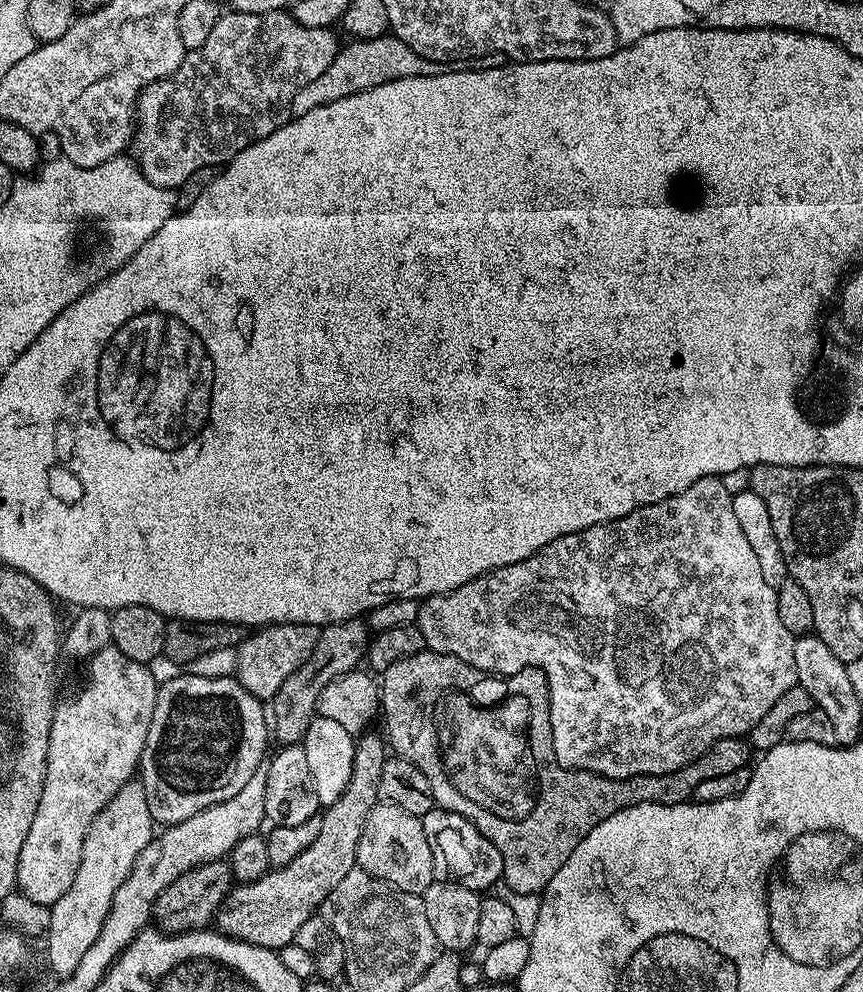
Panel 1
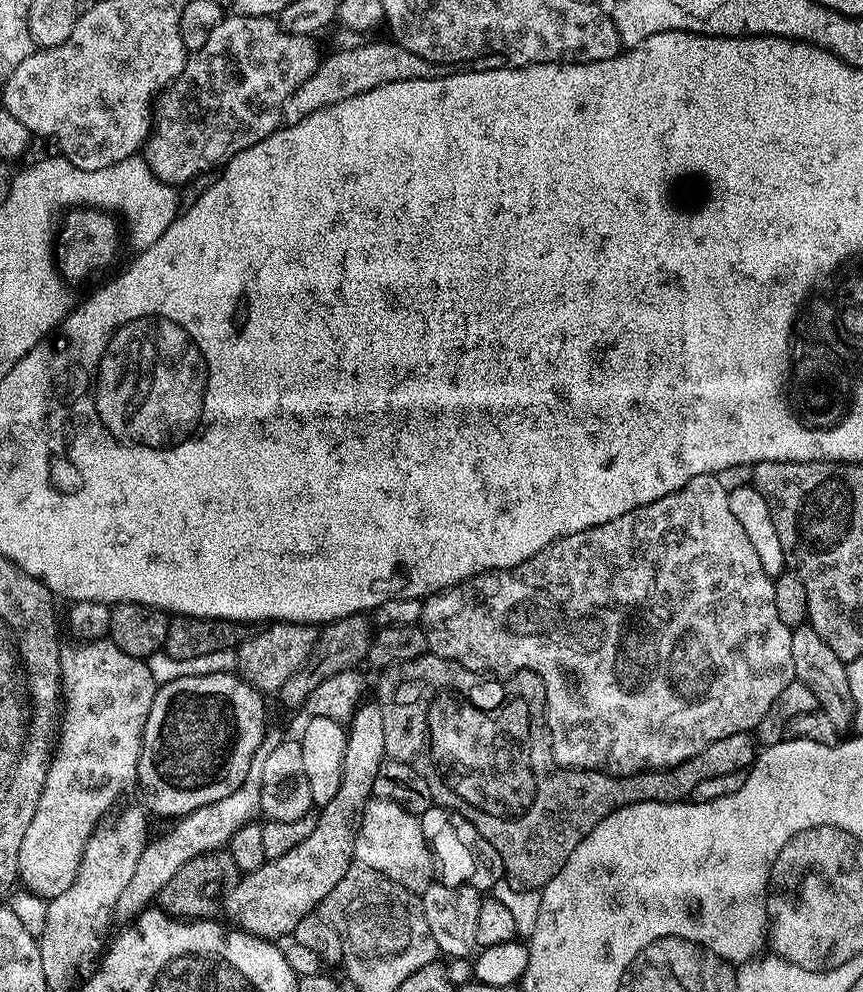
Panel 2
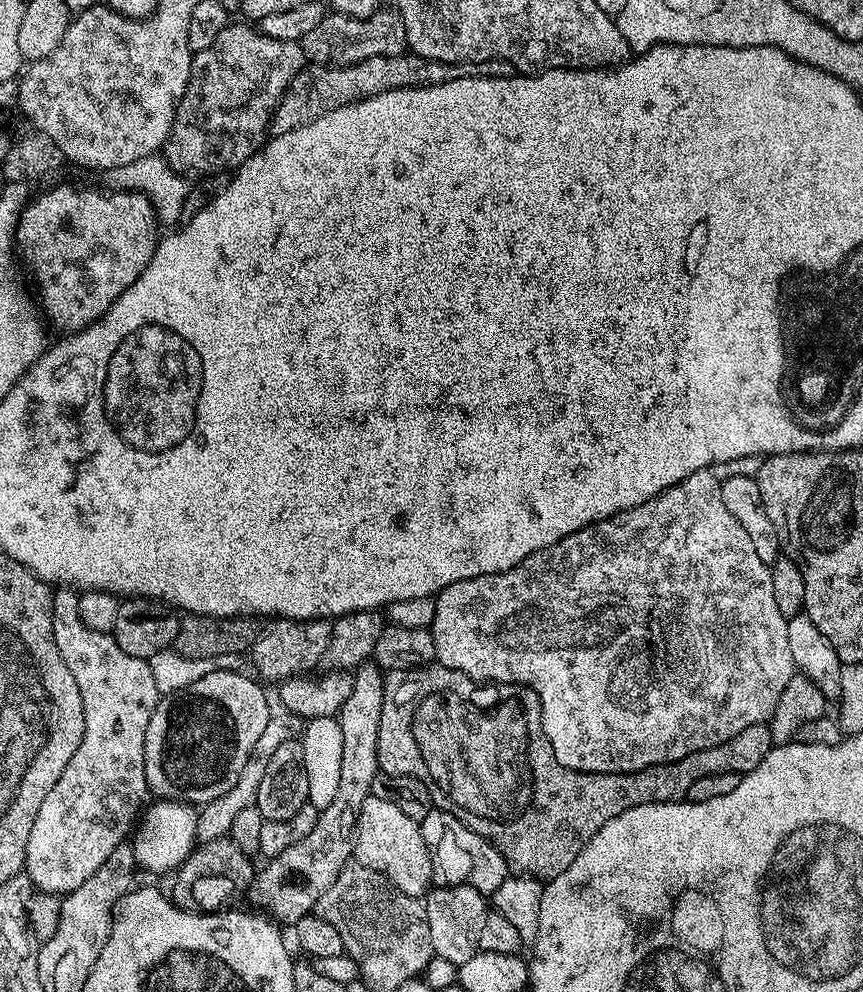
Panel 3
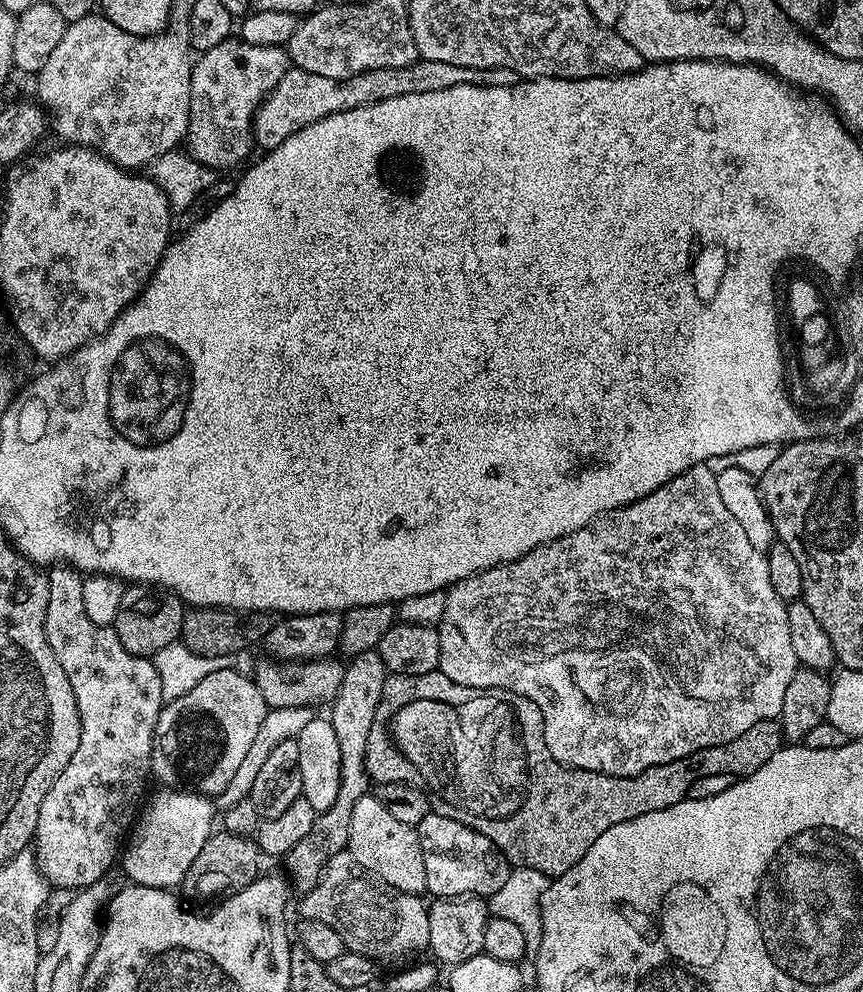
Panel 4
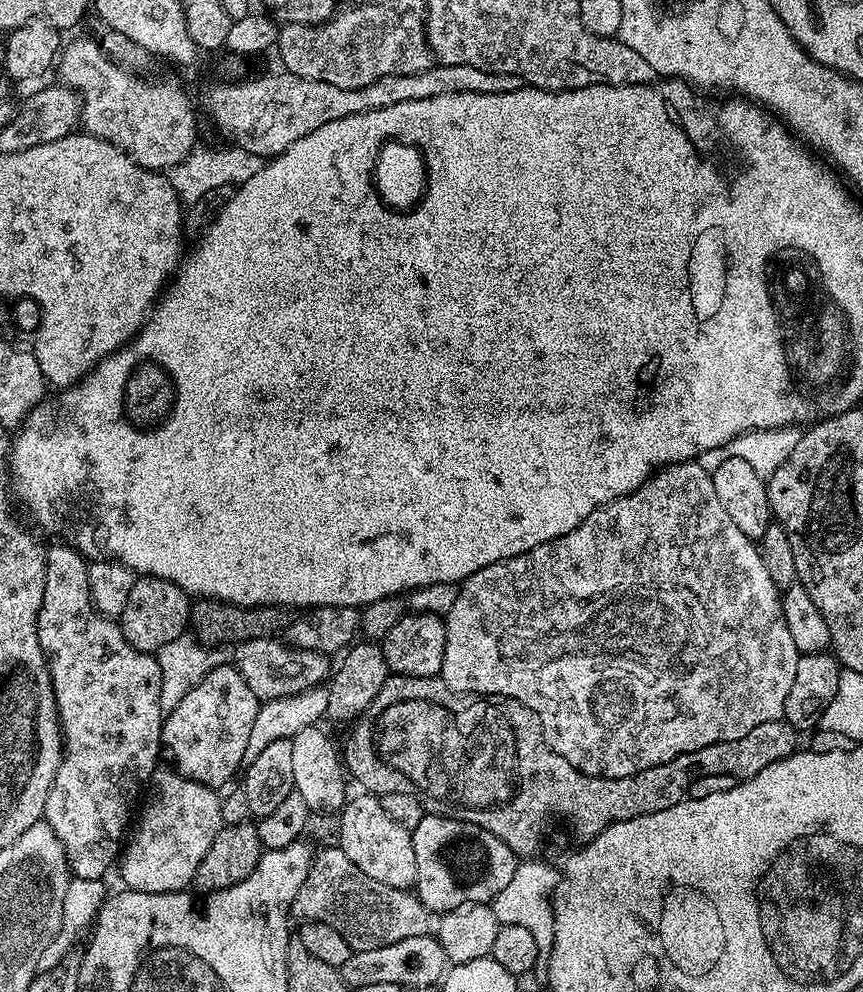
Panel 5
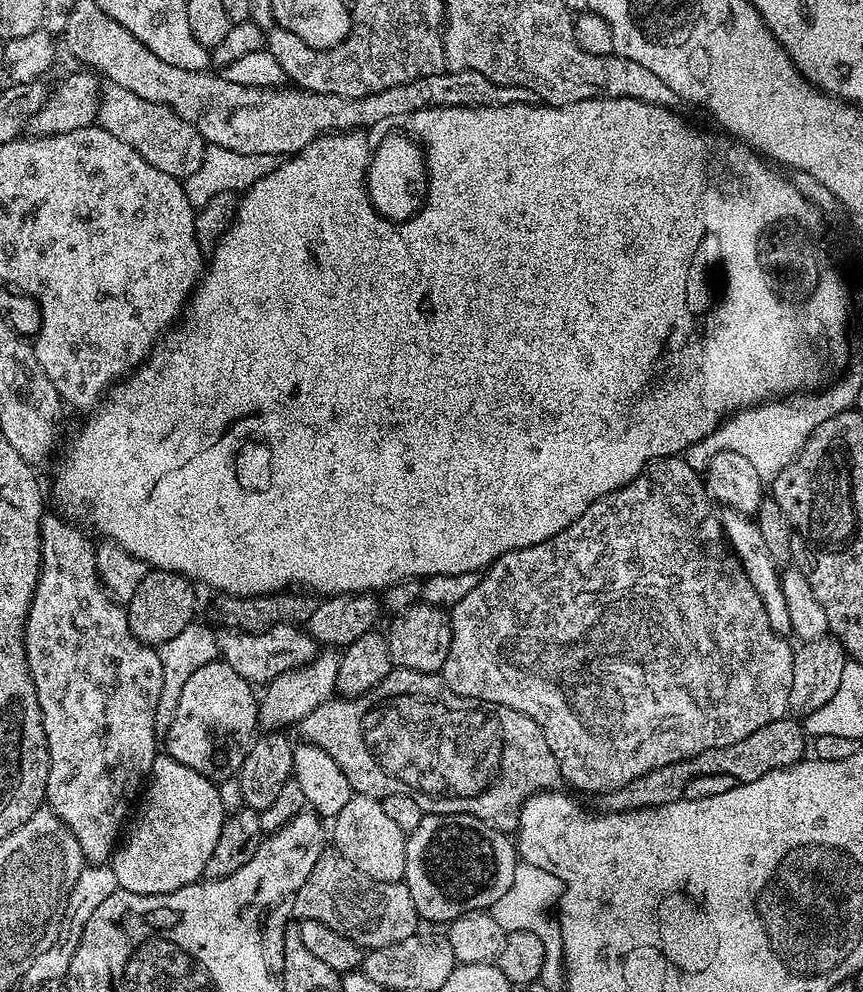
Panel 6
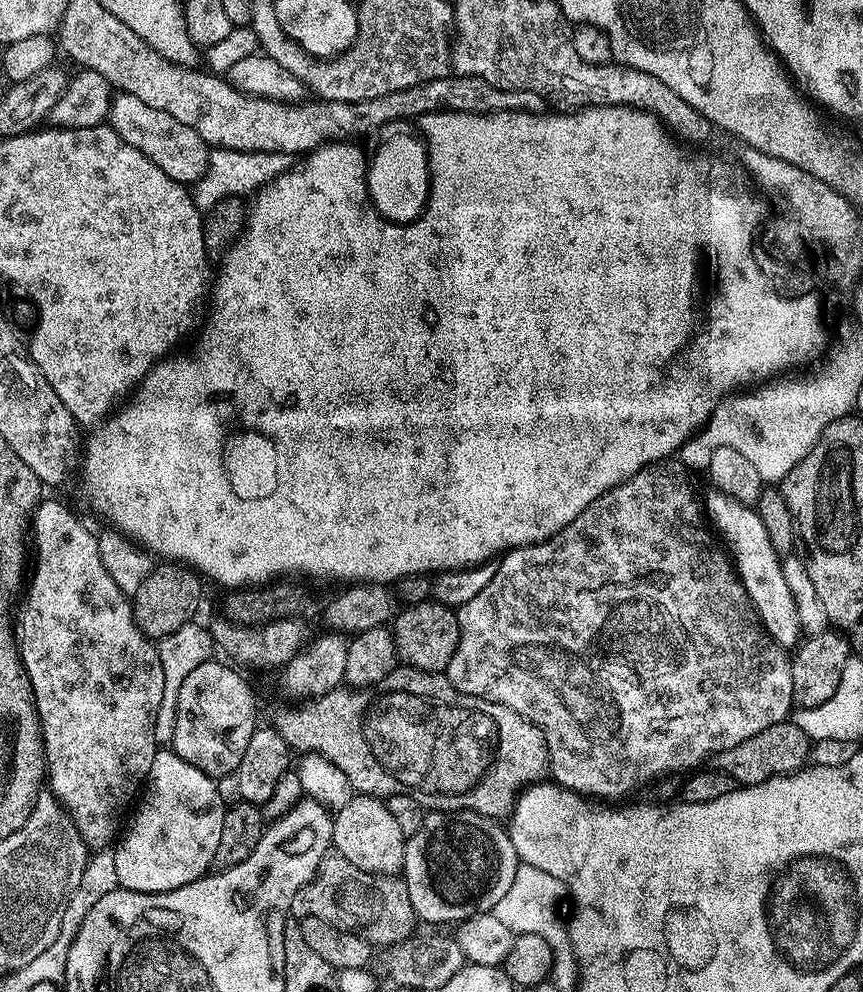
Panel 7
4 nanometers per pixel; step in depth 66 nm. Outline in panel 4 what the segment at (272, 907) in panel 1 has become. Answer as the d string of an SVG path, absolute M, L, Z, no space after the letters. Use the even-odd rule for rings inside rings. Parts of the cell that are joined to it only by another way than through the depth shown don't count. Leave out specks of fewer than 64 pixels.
M379 651L363 652L347 661L342 674L342 686L338 686L338 694L330 705L334 734L338 734L338 750L342 750L338 798L334 798L334 806L330 806L330 810L317 815L314 826L310 826L310 834L306 834L306 838L302 838L302 842L298 842L298 846L294 846L294 850L290 850L286 857L287 879L295 887L297 884L301 893L309 892L316 885L334 854L347 849L350 838L350 814L354 812L354 802L369 795L366 738L370 738L370 726L374 726L374 714L378 710L378 702L382 698L384 683L389 675Z

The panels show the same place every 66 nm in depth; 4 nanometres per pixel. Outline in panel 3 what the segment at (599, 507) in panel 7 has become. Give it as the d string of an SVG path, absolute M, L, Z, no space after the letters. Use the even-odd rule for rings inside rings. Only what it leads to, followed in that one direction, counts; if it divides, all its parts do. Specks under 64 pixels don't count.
M703 468L642 502L642 506L614 514L609 520L588 524L542 551L522 558L522 562L510 570L466 578L437 592L434 597L434 622L430 629L436 651L435 663L458 670L471 680L497 684L519 681L533 688L542 706L544 733L554 758L562 766L579 772L637 772L718 746L734 738L734 734L742 734L746 726L771 720L774 706L778 706L778 698L782 698L782 690L786 690L786 682L790 682L790 678L798 672L787 638L789 617L778 610L771 577L771 567L758 558L746 530L742 530L738 518L734 518L734 514L730 514L722 503L720 479L711 468Z

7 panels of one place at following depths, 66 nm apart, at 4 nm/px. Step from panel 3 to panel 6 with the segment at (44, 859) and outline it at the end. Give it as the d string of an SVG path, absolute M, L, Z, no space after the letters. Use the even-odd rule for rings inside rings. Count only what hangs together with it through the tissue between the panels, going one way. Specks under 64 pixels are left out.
M45 515L40 522L40 577L36 592L32 596L32 605L28 607L28 620L24 623L24 649L30 666L32 681L38 694L38 702L44 710L44 729L48 742L48 791L46 793L47 807L51 808L62 818L62 822L78 838L78 846L82 846L85 861L91 864L103 864L111 857L118 841L121 839L124 819L128 816L128 807L137 799L142 785L147 781L148 773L152 771L152 763L156 760L156 711L158 710L158 694L162 694L162 662L159 651L153 645L144 644L130 630L128 614L123 604L117 604L100 580L96 565L96 549L93 541L88 541L78 529L63 515Z

